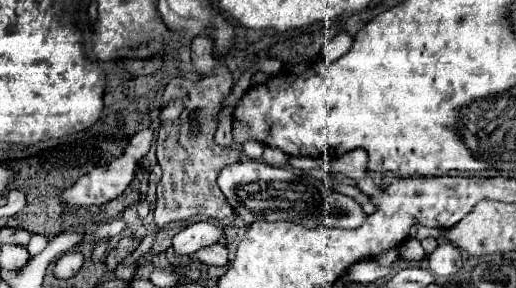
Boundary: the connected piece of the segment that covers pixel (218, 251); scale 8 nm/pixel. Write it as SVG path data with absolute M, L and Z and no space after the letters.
M217 243L213 247L207 247L207 249L201 249L197 251L193 257L201 259L205 265L213 265L213 267L223 267L227 263L227 247Z

